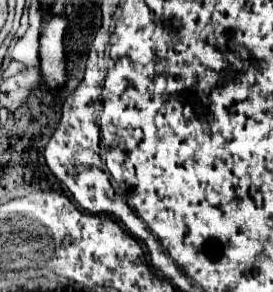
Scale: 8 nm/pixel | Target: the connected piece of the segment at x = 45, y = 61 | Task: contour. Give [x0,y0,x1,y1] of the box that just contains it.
[40,16,66,88]

